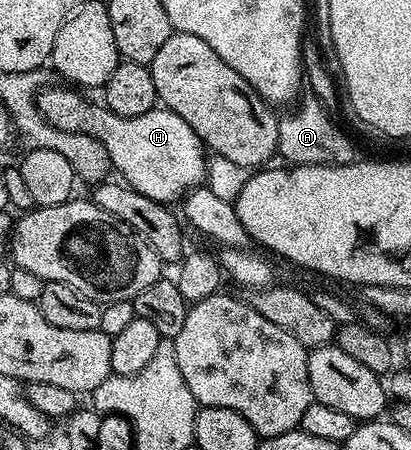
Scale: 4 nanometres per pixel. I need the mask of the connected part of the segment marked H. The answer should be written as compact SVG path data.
M49 84L37 91L35 101L41 119L47 124L57 126L63 132L86 134L92 138L98 138L103 144L103 148L107 148L110 167L116 173L117 170L121 173L119 178L124 185L156 202L174 204L173 202L180 203L189 191L204 183L207 151L205 145L199 140L199 136L195 136L195 132L191 132L191 124L187 124L187 120L183 120L183 116L175 116L175 112L164 108L154 108L143 112L143 116L120 118L100 101L97 101L98 103L88 102L81 95L84 93L73 88L65 89L69 90L60 90L59 87Z

